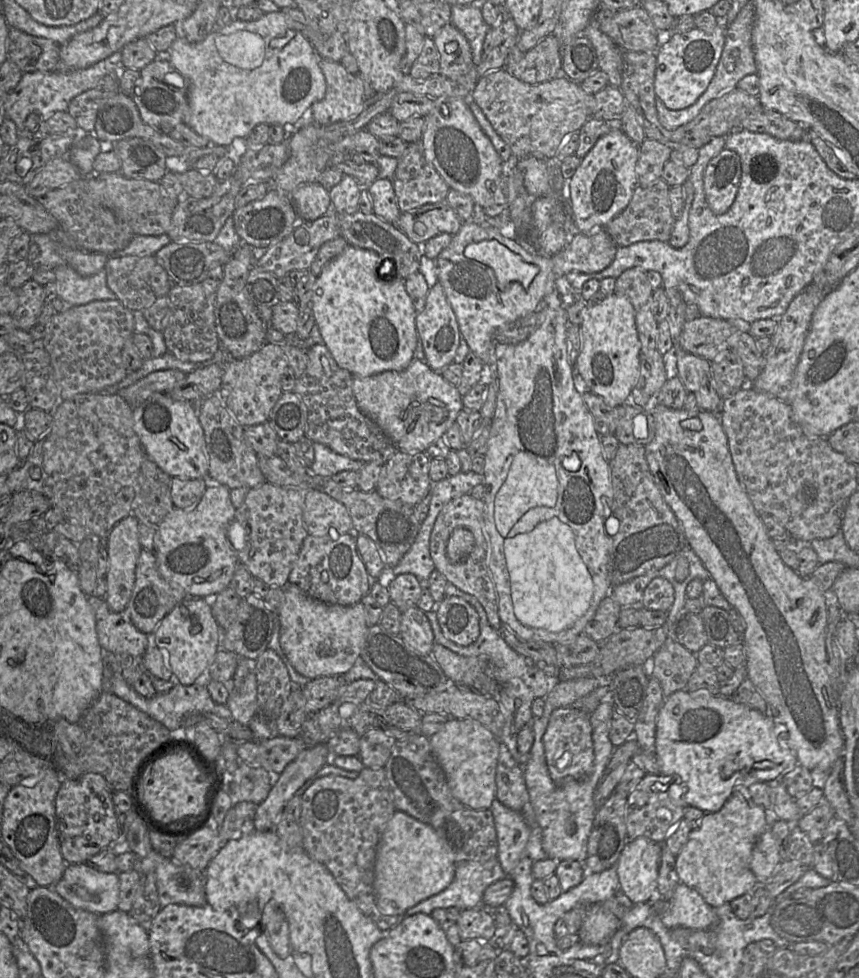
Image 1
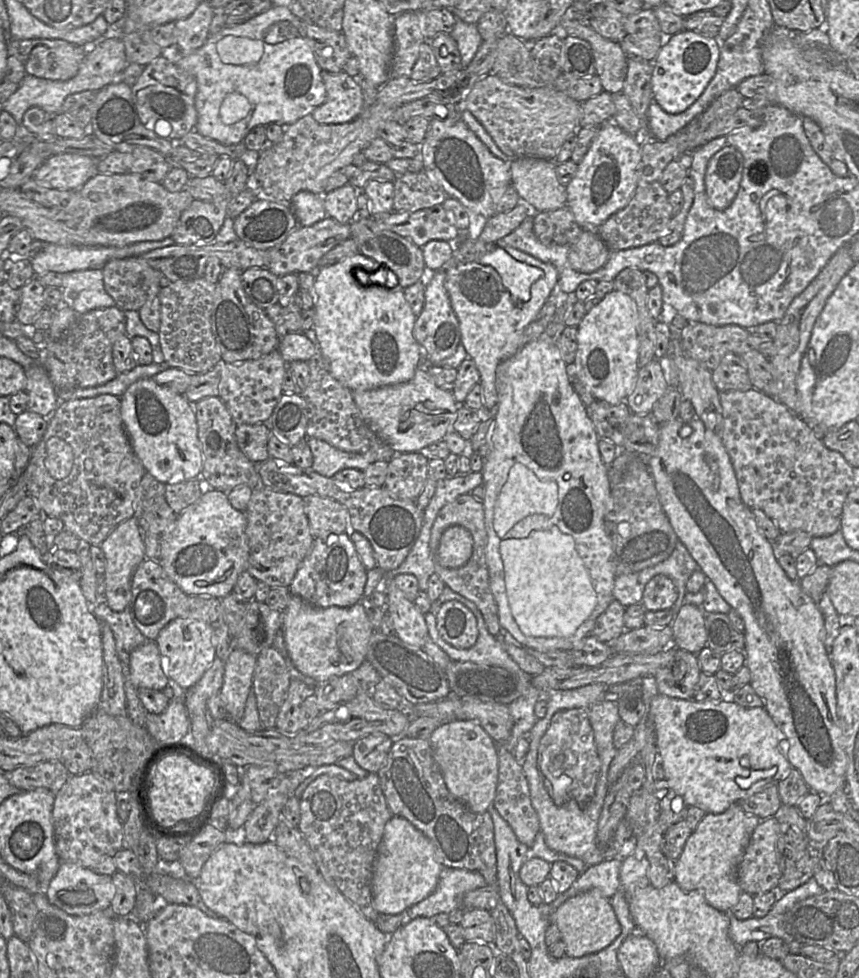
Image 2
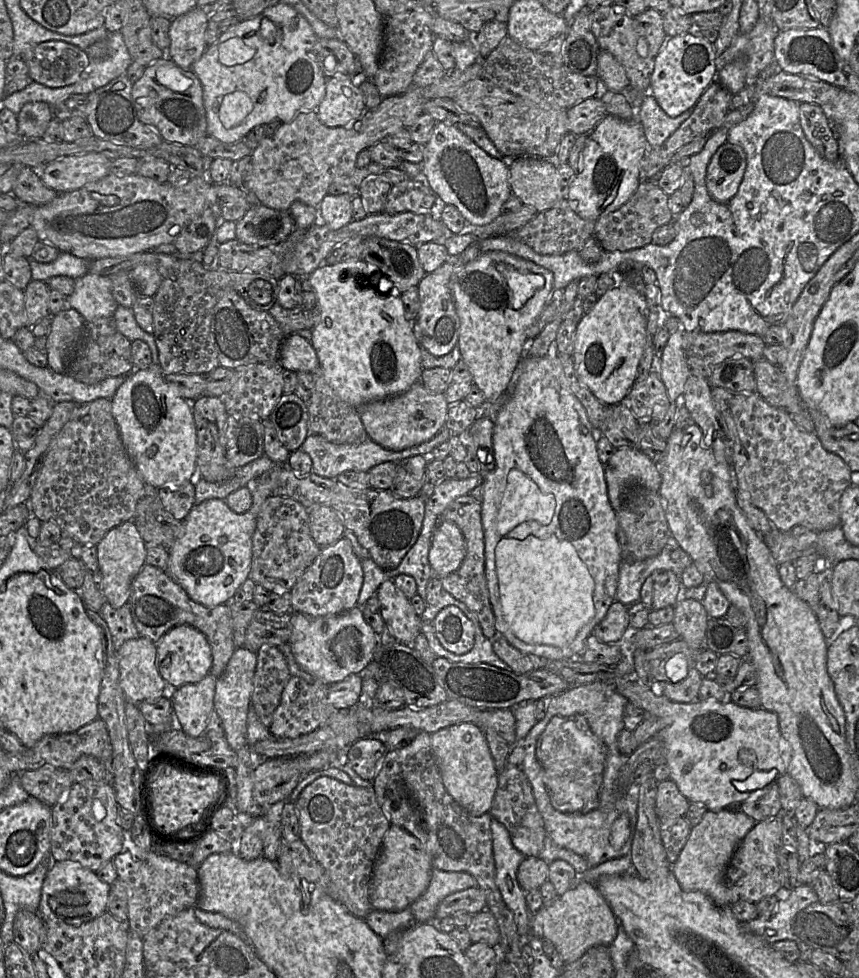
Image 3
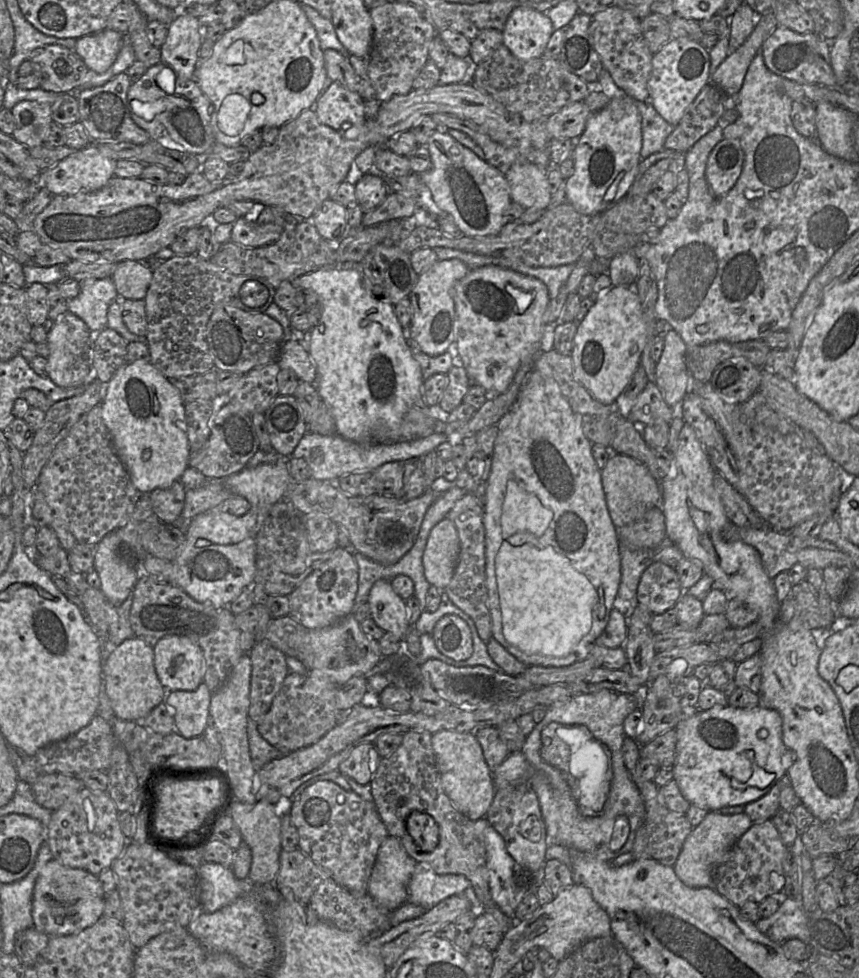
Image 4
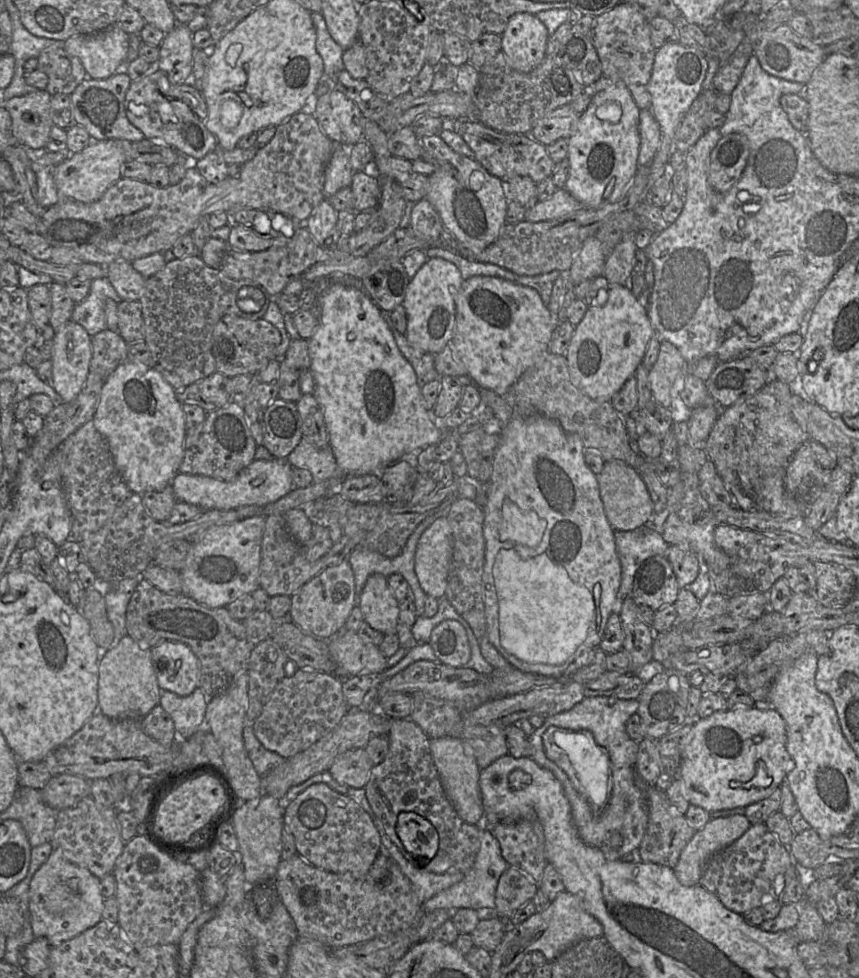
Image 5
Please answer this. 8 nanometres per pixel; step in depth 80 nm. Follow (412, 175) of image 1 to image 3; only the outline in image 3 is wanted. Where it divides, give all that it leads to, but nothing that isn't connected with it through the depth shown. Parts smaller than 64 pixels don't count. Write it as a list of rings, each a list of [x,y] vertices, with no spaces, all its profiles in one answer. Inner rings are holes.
[[[408,178],[392,185],[383,212],[387,214],[429,213],[436,197],[429,185],[426,186],[420,181]]]

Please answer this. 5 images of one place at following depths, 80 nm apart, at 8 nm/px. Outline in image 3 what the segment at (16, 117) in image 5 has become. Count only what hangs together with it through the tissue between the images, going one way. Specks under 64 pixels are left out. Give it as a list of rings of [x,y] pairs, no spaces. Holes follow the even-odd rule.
[[[30,102],[16,116],[19,135],[43,138],[49,122],[53,119],[53,107],[45,102]]]

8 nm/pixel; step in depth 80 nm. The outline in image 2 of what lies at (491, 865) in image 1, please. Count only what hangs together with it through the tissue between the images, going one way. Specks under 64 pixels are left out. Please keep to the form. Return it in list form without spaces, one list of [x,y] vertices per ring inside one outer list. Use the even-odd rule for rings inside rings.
[[[443,868],[435,890],[405,911],[407,919],[431,919],[440,913],[449,914],[455,909],[462,909],[464,894],[486,885],[484,877],[477,871]]]

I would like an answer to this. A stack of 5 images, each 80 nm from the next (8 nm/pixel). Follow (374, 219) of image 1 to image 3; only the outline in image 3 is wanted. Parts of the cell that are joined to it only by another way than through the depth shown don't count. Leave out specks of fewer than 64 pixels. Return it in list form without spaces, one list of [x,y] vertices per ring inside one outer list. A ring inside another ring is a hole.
[[[365,238],[365,250],[361,258],[378,268],[377,274],[388,278],[393,286],[387,296],[400,296],[418,285],[427,274],[418,258],[417,247],[394,240]]]

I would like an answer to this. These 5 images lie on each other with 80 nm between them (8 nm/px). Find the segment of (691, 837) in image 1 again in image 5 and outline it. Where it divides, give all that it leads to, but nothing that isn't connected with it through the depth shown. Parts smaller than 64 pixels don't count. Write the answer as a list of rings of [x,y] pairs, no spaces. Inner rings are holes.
[[[745,814],[710,818],[706,825],[695,831],[681,851],[674,873],[684,886],[699,884],[703,869],[709,858],[741,837],[751,823]]]

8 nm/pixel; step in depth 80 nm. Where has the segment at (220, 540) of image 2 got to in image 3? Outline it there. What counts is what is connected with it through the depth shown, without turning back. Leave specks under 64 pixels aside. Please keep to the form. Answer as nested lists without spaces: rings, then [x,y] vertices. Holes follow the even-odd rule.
[[[213,498],[195,504],[181,521],[184,523],[184,532],[168,550],[167,573],[192,600],[208,607],[228,604],[237,589],[249,578],[252,562],[252,537],[260,510],[250,508],[245,513],[237,514],[228,507],[224,499]]]

